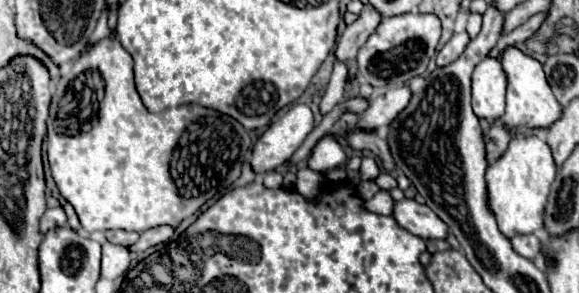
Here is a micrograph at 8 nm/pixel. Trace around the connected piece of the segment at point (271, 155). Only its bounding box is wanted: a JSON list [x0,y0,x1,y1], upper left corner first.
[250,103,314,175]

